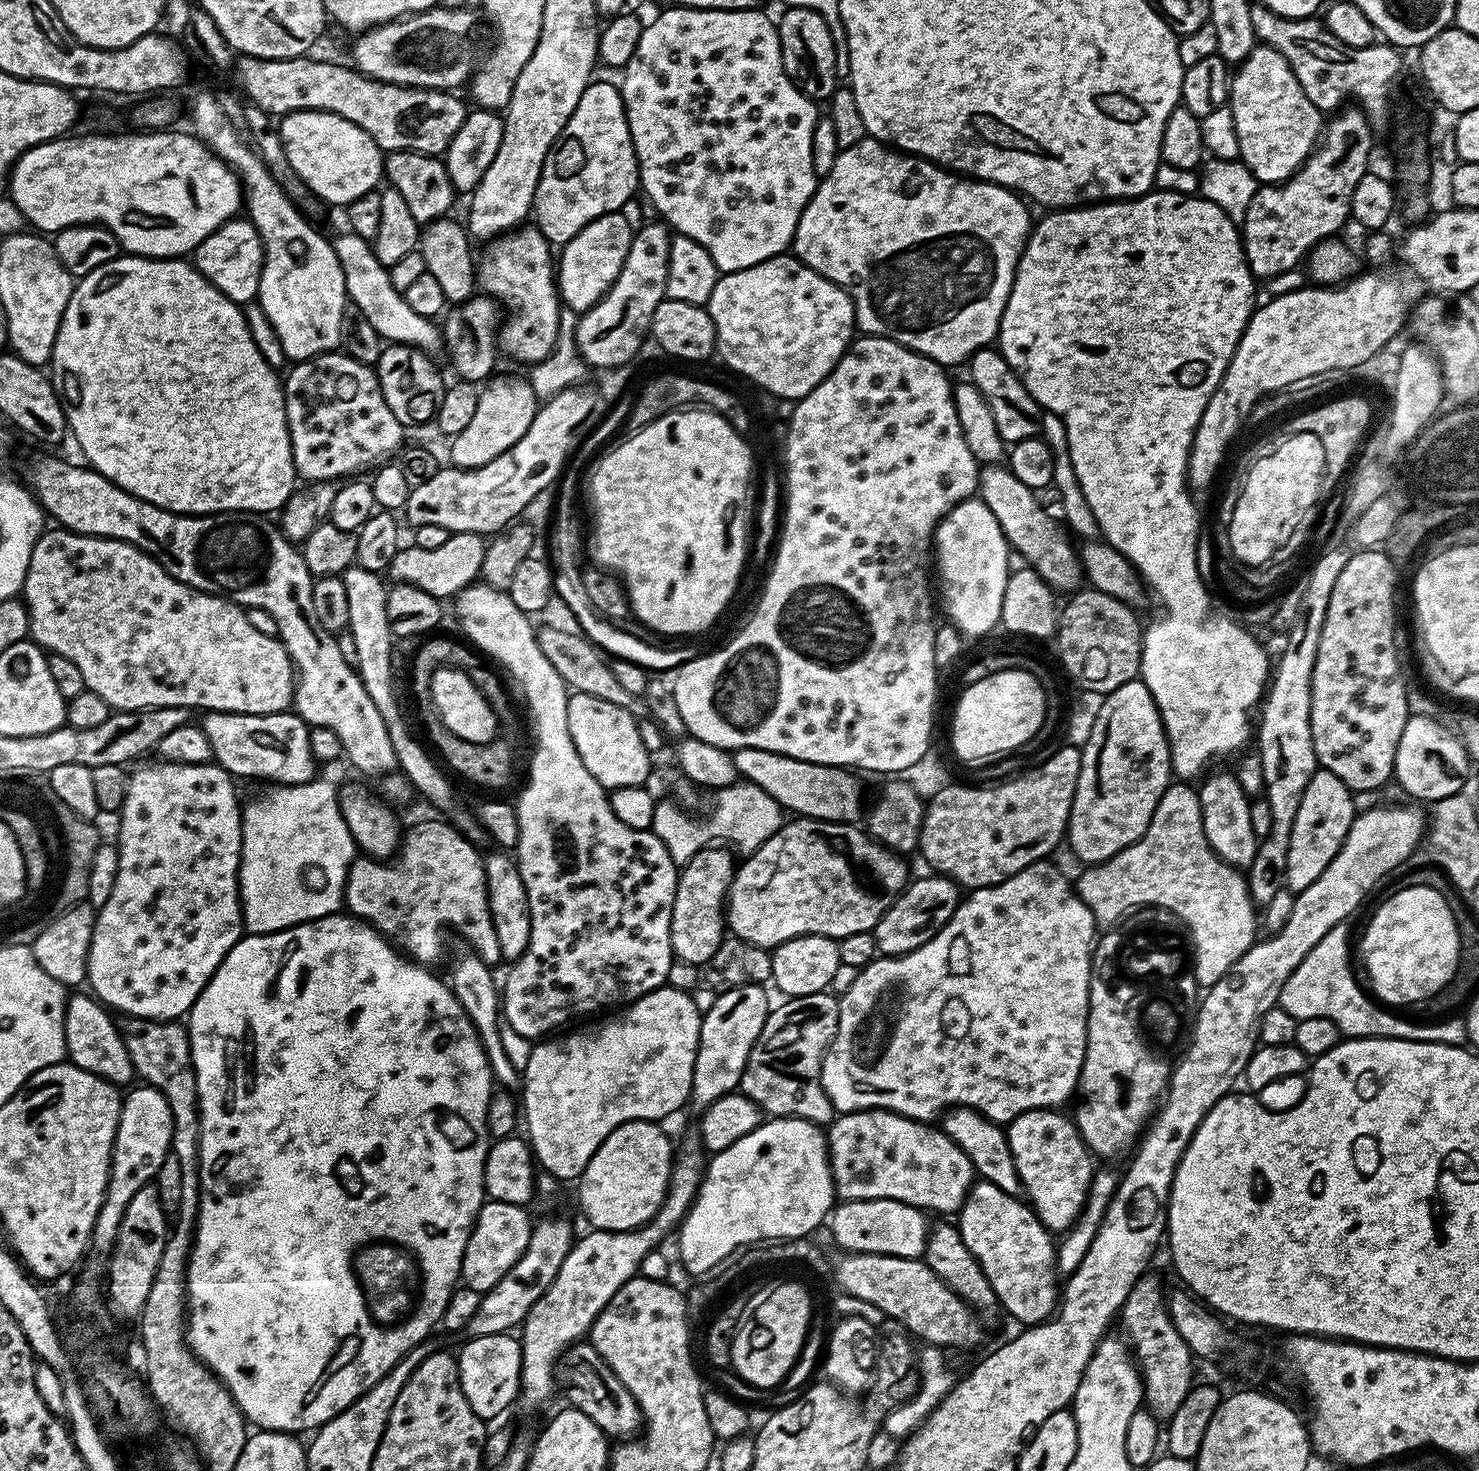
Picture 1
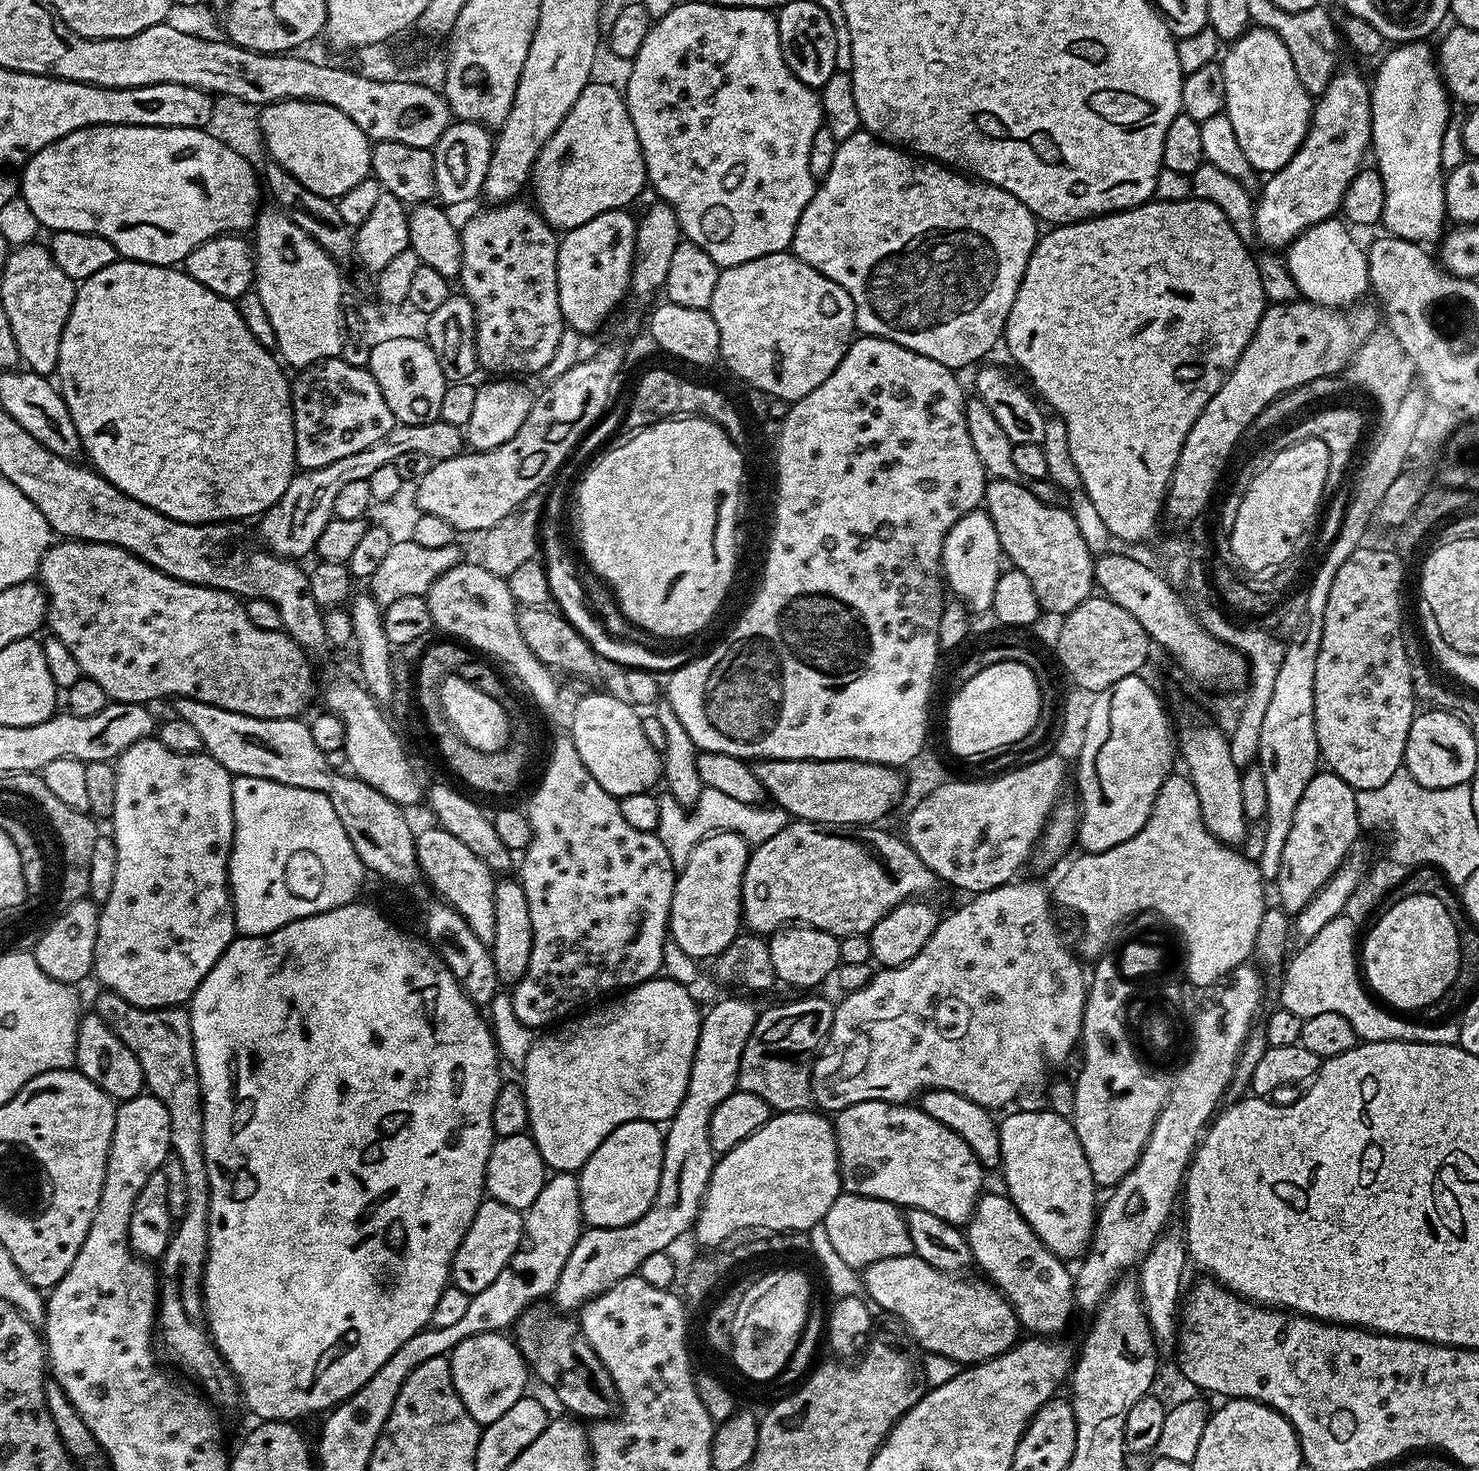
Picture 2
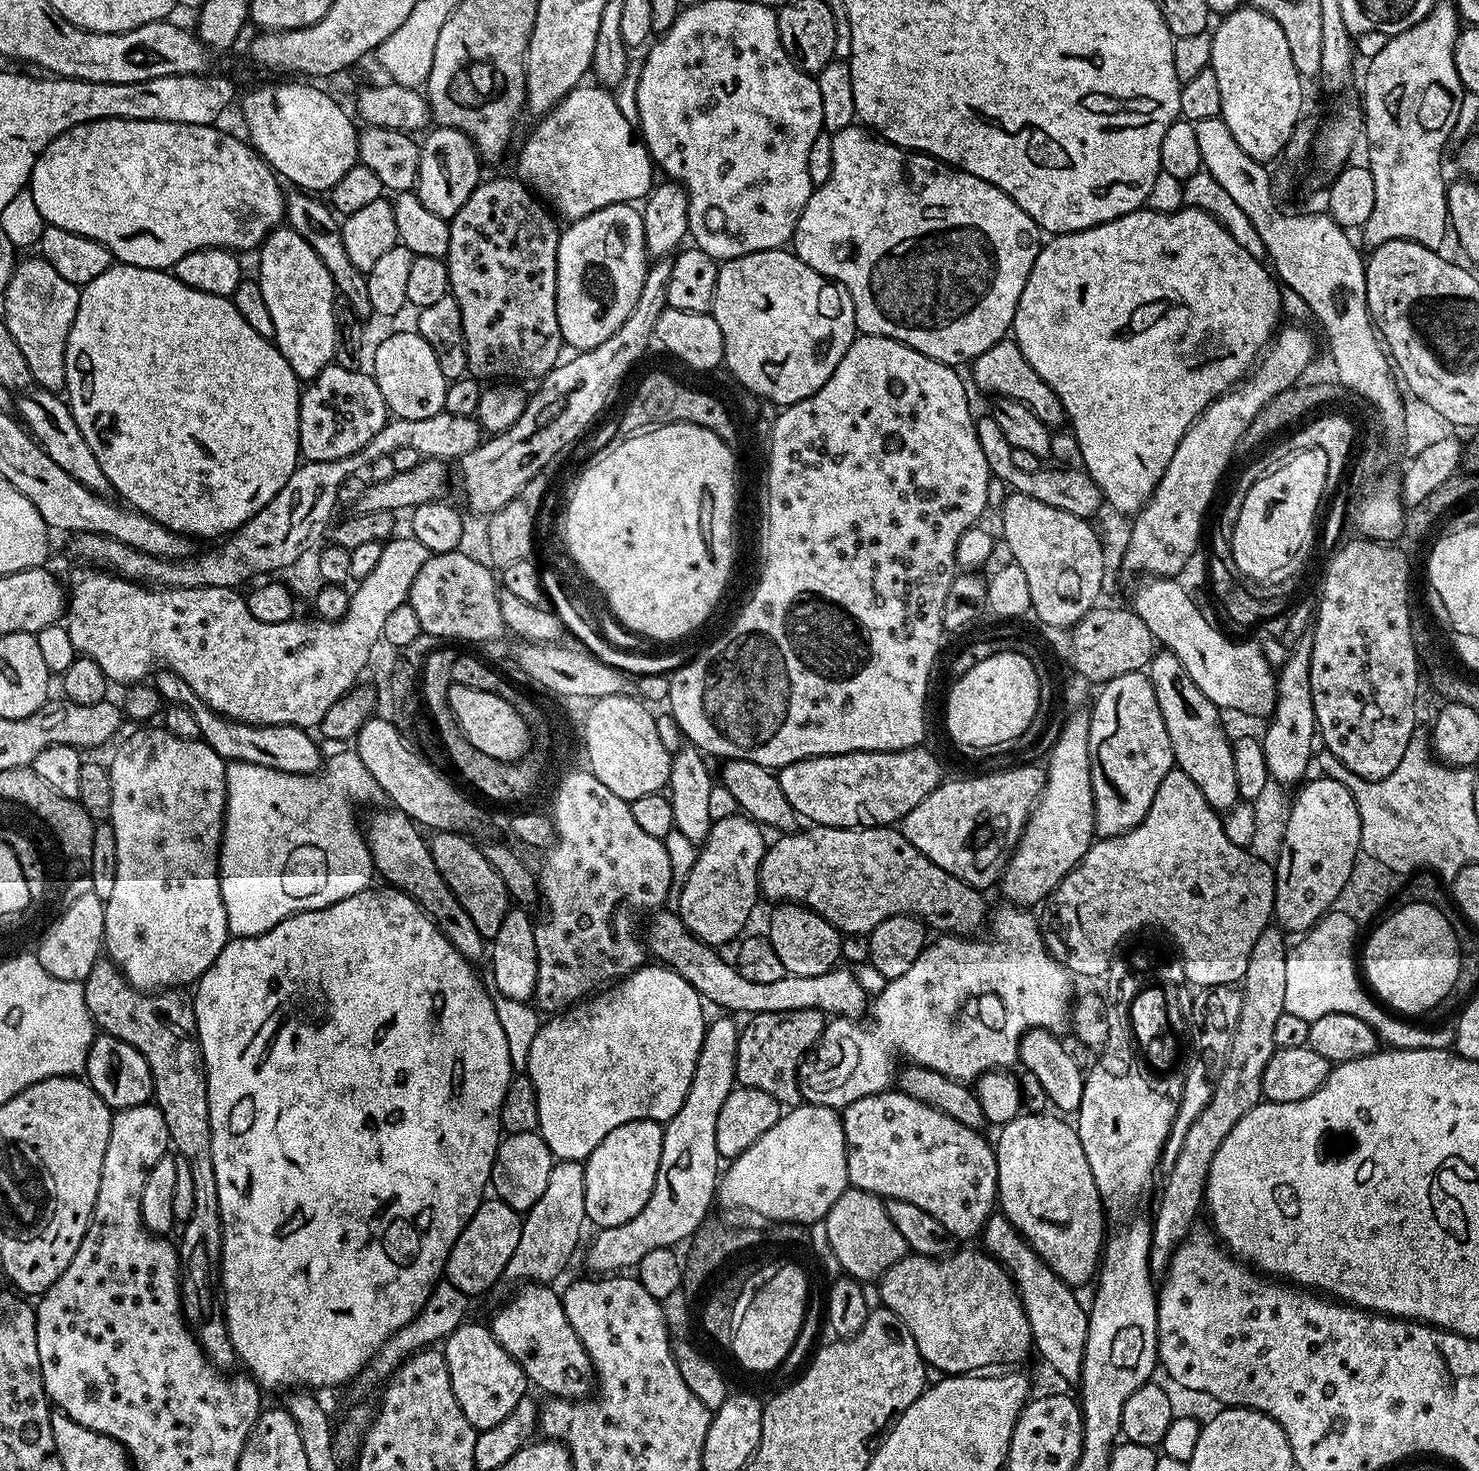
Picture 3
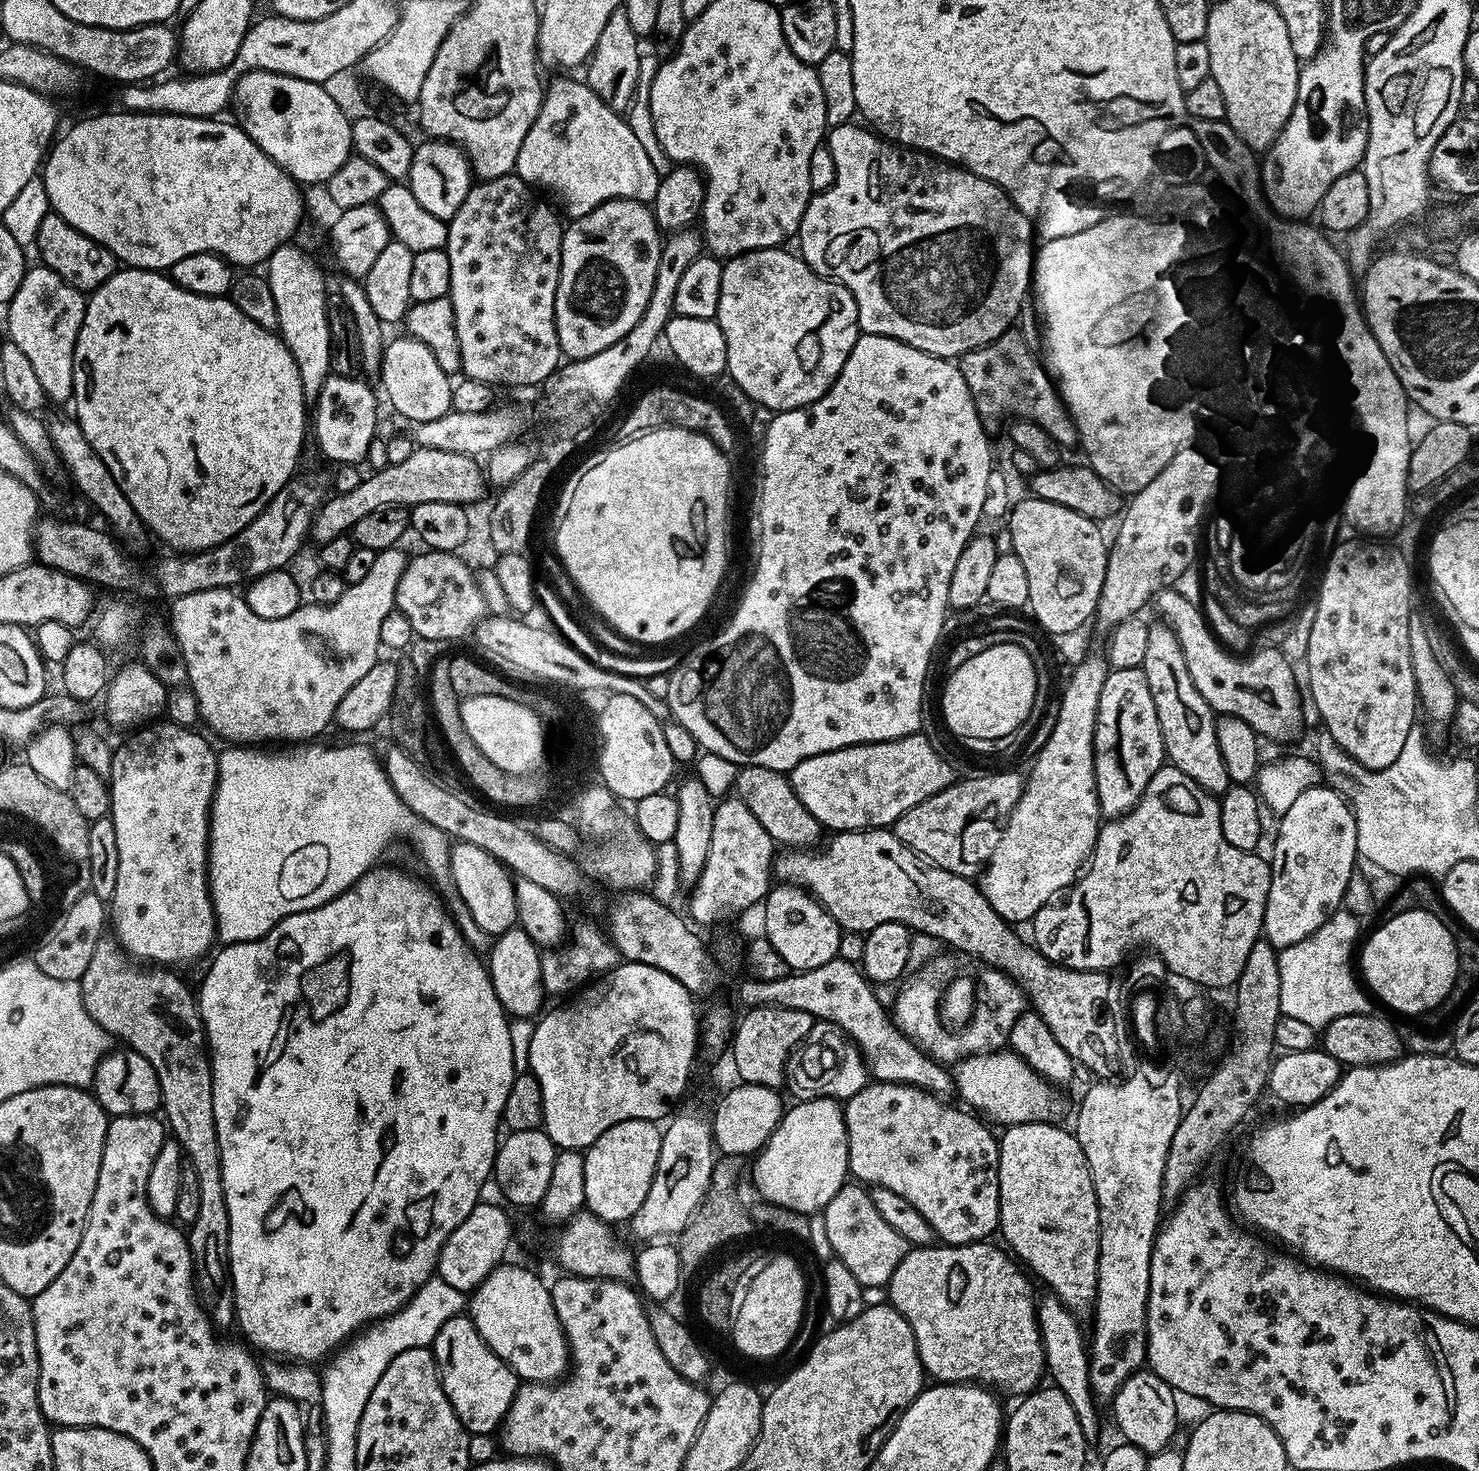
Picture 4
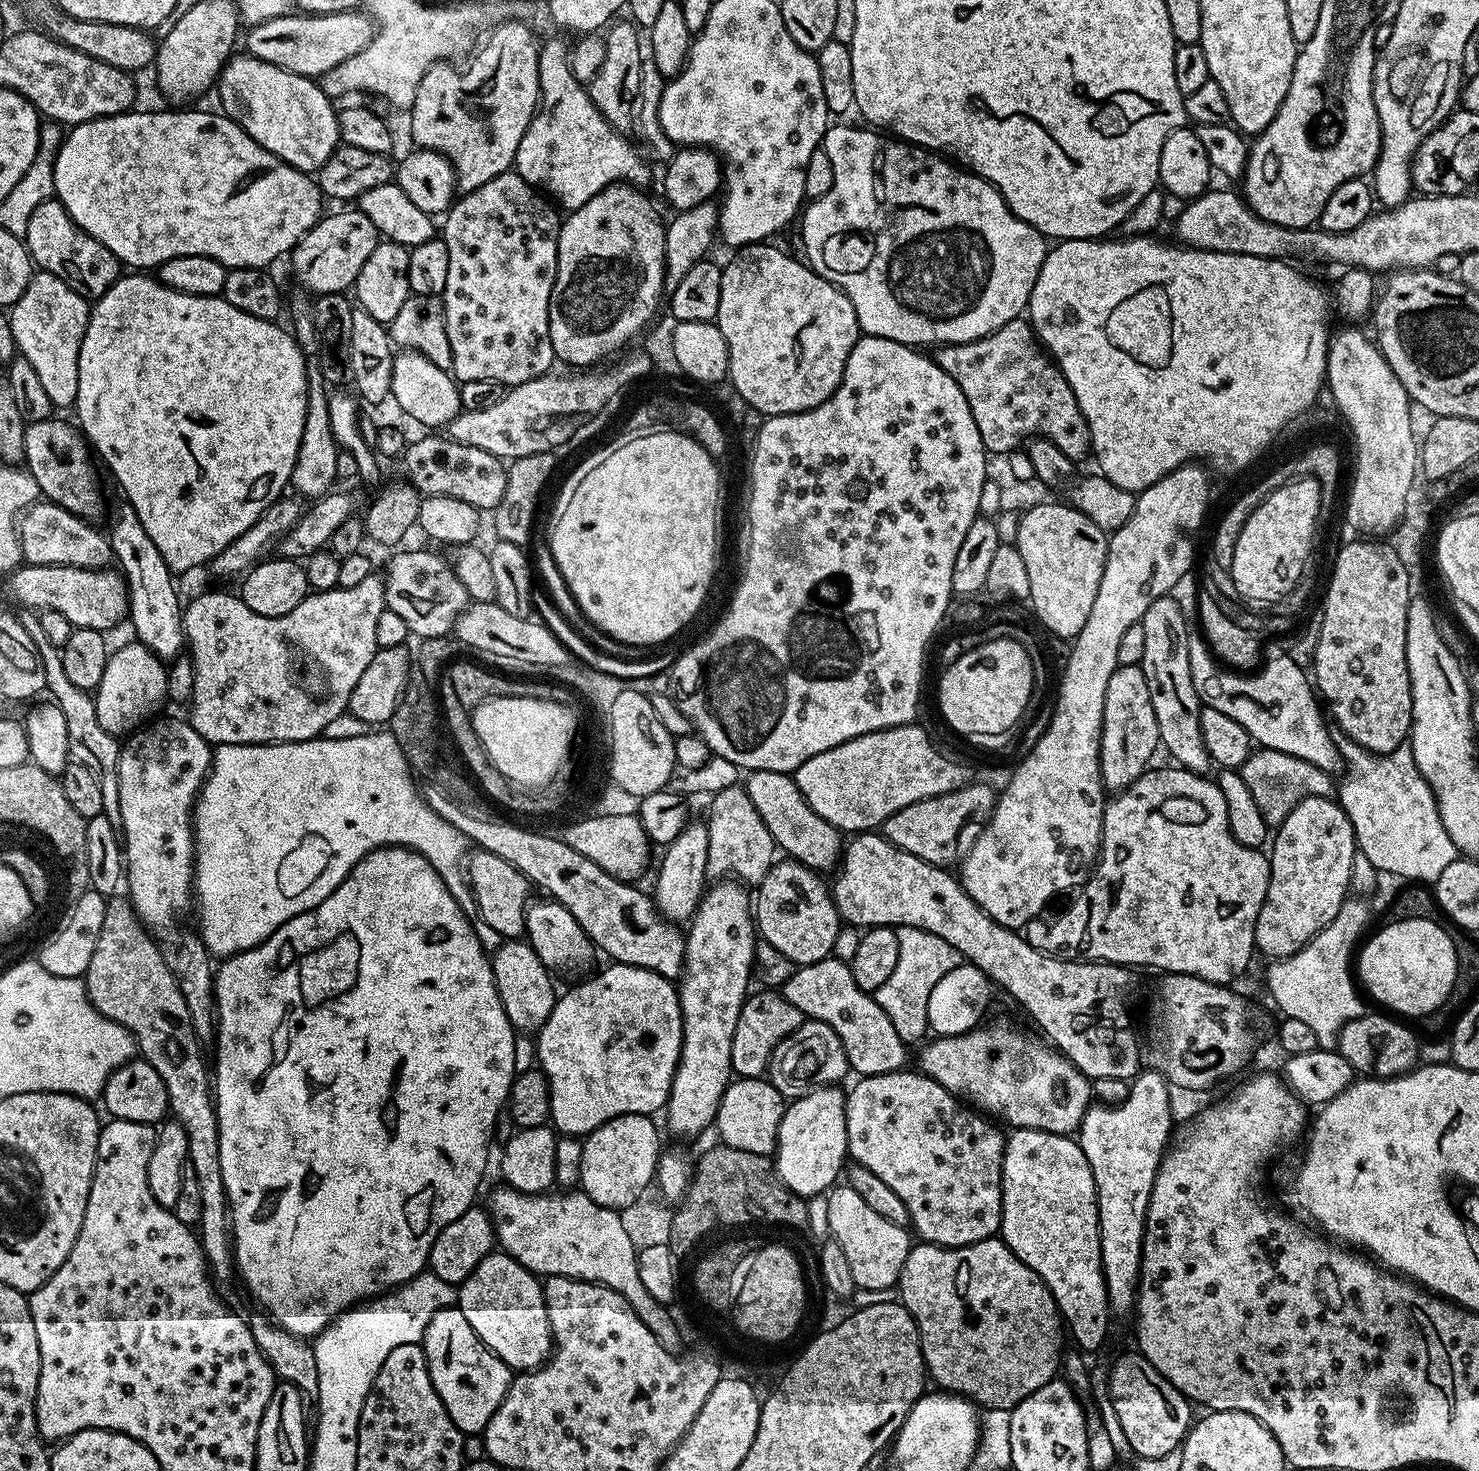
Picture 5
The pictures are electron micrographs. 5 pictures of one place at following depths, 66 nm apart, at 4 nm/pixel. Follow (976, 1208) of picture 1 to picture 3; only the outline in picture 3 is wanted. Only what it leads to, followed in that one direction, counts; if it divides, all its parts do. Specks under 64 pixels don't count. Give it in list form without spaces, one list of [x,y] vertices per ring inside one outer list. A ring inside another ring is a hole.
[[[993,1214],[989,1216],[988,1221],[984,1223],[982,1233],[983,1247],[989,1256],[993,1256],[999,1264],[1002,1264],[1008,1271],[1012,1281],[1016,1284],[1016,1292],[1020,1296],[1022,1306],[1026,1310],[1026,1318],[1030,1322],[1030,1334],[1032,1335],[1032,1347],[1035,1355],[1040,1355],[1058,1375],[1064,1380],[1079,1381],[1082,1374],[1082,1358],[1086,1354],[1086,1338],[1088,1337],[1088,1314],[1085,1305],[1080,1305],[1080,1300],[1075,1296],[1073,1285],[1058,1278],[1046,1262],[1033,1248],[1028,1245],[1027,1240],[1020,1231],[1002,1214]]]

